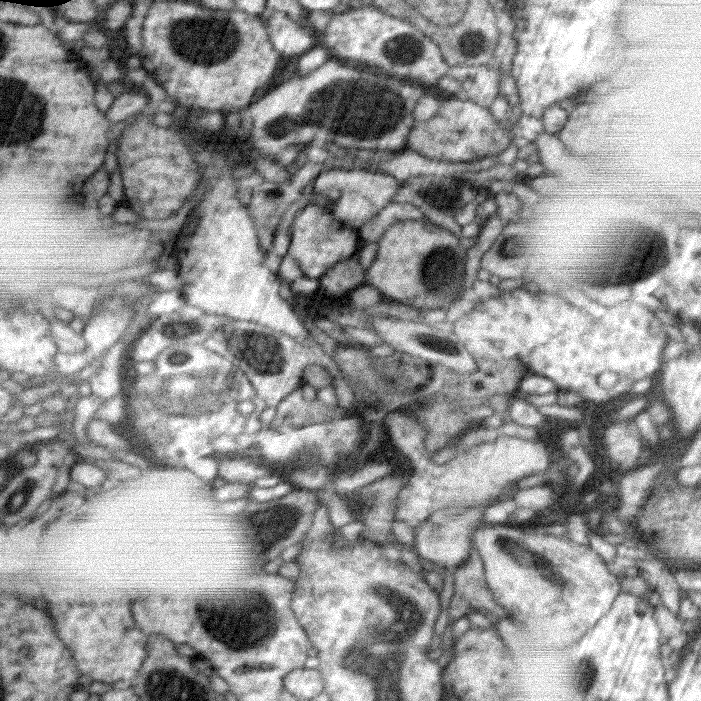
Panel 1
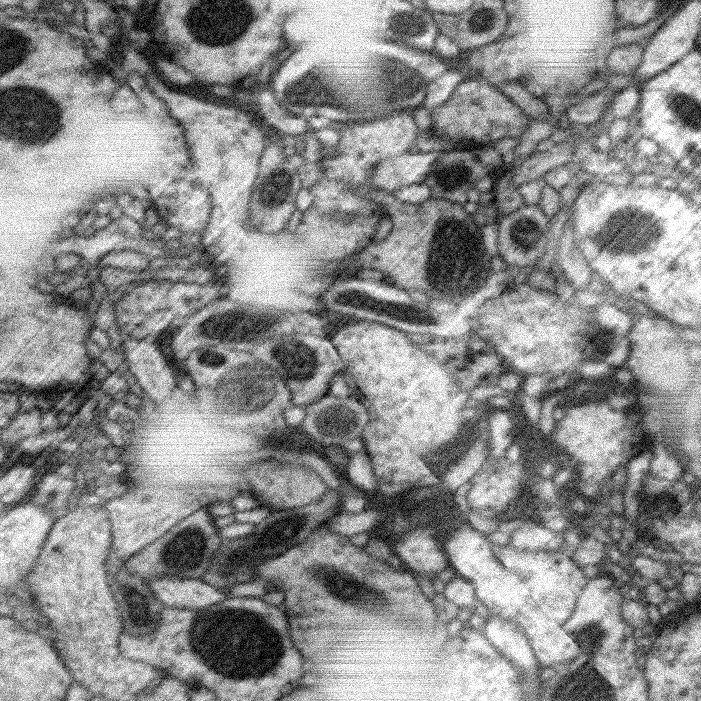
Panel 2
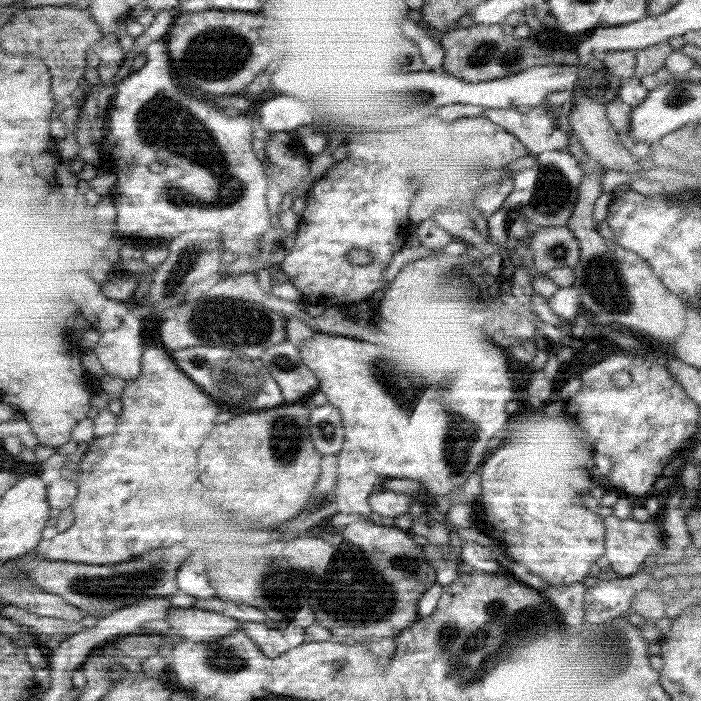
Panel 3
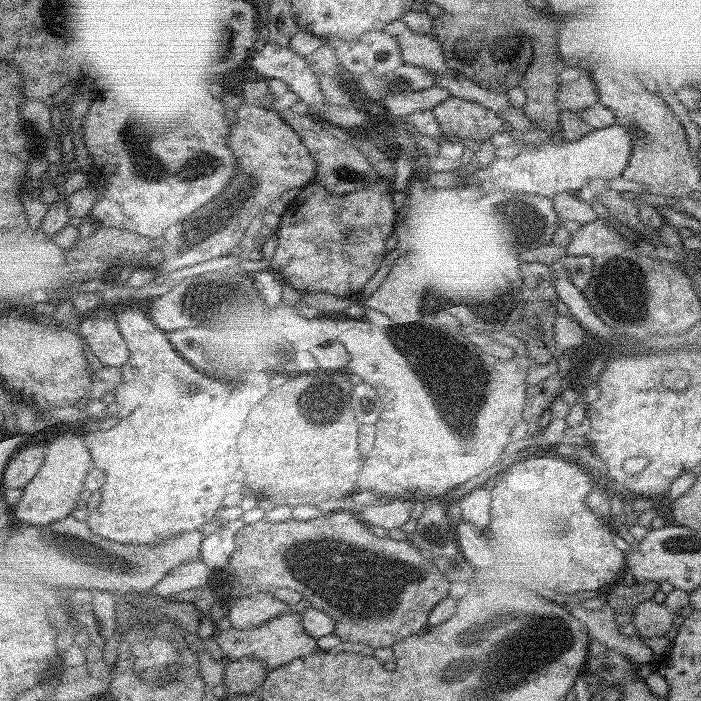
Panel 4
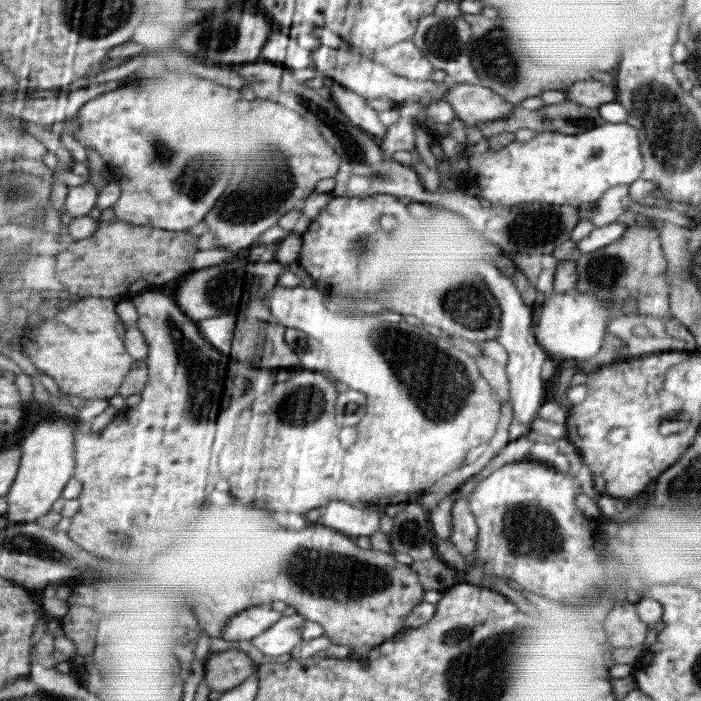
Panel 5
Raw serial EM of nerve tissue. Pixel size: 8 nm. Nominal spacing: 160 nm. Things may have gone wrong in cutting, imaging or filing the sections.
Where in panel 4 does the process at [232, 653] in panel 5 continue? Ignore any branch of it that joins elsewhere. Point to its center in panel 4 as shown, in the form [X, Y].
[248, 676]

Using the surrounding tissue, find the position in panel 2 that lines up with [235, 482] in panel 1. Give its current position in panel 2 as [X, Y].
[226, 503]

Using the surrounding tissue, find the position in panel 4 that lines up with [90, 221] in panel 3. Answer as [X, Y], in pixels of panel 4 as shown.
[77, 207]

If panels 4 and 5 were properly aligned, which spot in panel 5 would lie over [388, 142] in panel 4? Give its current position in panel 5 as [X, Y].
[410, 137]

